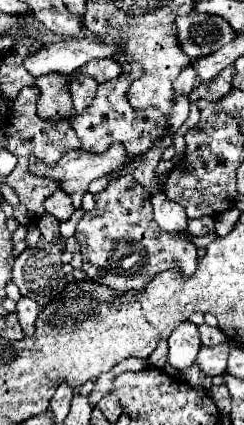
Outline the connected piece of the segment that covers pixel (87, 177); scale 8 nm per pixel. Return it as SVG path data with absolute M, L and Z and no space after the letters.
M112 145L108 151L104 151L104 153L100 153L100 155L84 153L84 151L80 151L80 149L68 151L68 153L64 153L64 155L58 159L58 163L56 163L54 167L48 167L44 161L36 161L36 157L32 157L32 161L30 161L30 173L58 181L60 187L62 187L62 191L72 197L73 206L77 210L81 208L82 197L84 193L88 191L88 185L90 185L94 179L98 179L98 177L102 177L102 175L114 171L116 167L126 167L128 163L130 163L130 157L128 157L128 153L124 151L124 147L122 147L122 145Z

